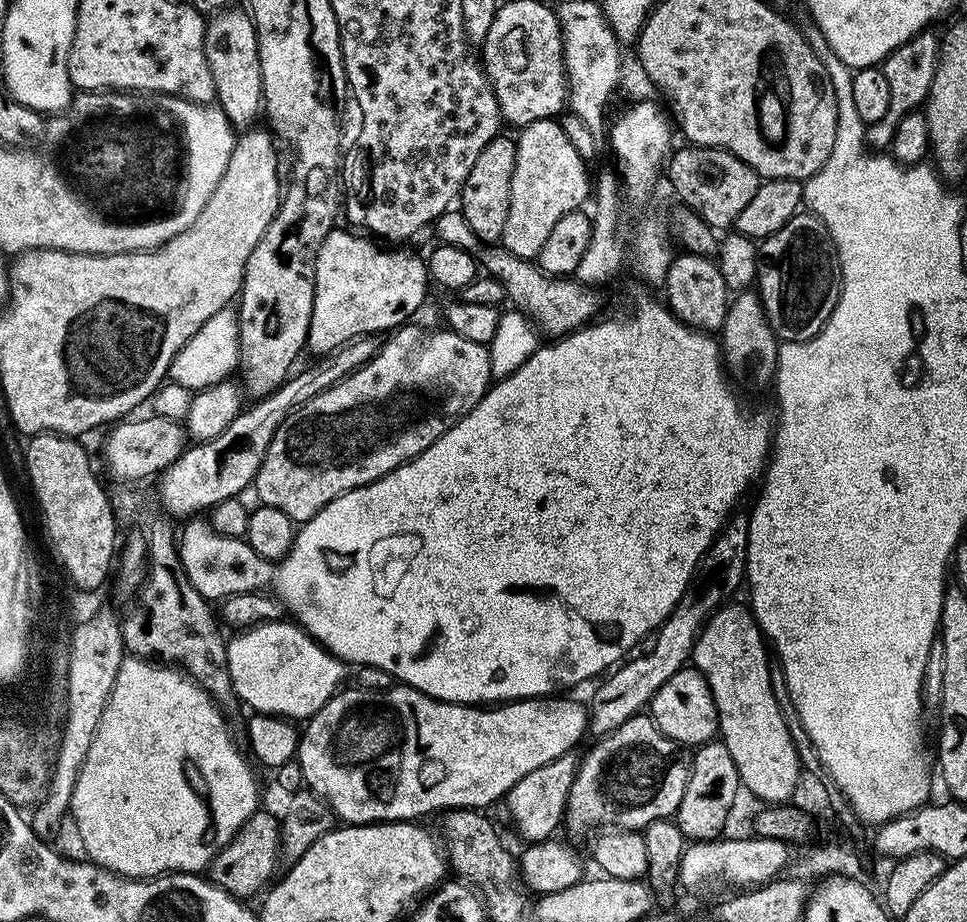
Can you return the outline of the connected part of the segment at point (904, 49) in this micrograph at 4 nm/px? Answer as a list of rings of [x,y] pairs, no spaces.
[[[925,30],[913,40],[908,40],[901,48],[891,52],[882,61],[884,73],[890,82],[890,110],[886,118],[882,118],[877,124],[867,125],[866,140],[873,149],[887,149],[891,145],[899,122],[910,113],[917,111],[927,101],[940,61],[940,42],[939,35],[935,36],[932,30]]]

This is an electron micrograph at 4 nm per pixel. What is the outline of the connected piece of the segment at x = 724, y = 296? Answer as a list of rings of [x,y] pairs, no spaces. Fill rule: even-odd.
[[[685,251],[682,255],[673,255],[668,276],[663,284],[663,291],[668,291],[666,303],[680,321],[709,334],[723,329],[724,319],[728,313],[730,291],[719,272],[715,259],[707,255]]]

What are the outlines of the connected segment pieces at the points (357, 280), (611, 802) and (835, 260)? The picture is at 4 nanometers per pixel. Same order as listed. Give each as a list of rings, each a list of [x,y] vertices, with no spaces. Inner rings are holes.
[[[343,226],[333,228],[316,259],[313,316],[306,348],[320,358],[359,336],[391,333],[411,321],[408,319],[428,296],[430,277],[423,255],[403,252],[400,246],[381,246],[356,232],[347,232]]]
[[[651,715],[632,716],[595,743],[579,761],[572,793],[568,795],[566,828],[568,824],[572,832],[605,826],[644,830],[655,820],[675,817],[686,790],[690,760],[681,745],[658,730]]]
[[[794,215],[776,233],[759,241],[758,257],[759,269],[754,284],[766,318],[776,331],[777,341],[809,340],[817,336],[840,297],[840,259],[827,226],[817,216]]]

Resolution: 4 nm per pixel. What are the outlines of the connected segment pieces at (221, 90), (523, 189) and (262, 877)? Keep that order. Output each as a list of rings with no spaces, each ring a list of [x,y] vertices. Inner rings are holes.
[[[233,6],[223,9],[207,21],[204,49],[216,87],[215,103],[223,109],[233,129],[248,130],[255,125],[252,123],[262,116],[264,87],[256,26],[251,15],[247,11],[239,12],[238,8]]]
[[[555,119],[530,122],[525,128],[519,129],[515,137],[516,161],[514,162],[514,178],[510,182],[510,214],[506,214],[506,226],[502,230],[499,243],[510,254],[523,260],[535,261],[540,255],[542,246],[546,246],[546,238],[554,230],[566,214],[583,209],[584,199],[590,196],[589,165],[579,156],[578,151],[559,122]]]
[[[264,810],[256,811],[240,827],[238,834],[234,834],[234,838],[229,844],[212,859],[210,865],[212,883],[237,898],[249,898],[248,896],[260,891],[263,893],[269,887],[273,877],[277,875],[276,863],[282,860],[281,827],[281,821],[277,817],[275,820],[270,813],[264,812]]]

